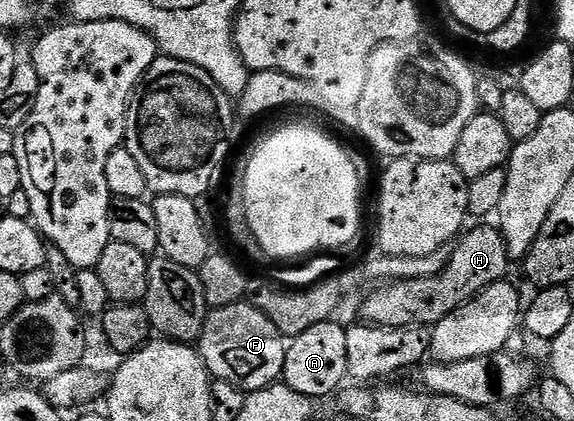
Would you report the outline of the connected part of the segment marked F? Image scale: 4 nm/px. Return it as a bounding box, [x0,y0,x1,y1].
[198,300,286,392]

